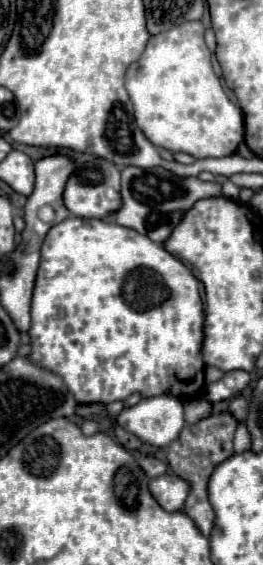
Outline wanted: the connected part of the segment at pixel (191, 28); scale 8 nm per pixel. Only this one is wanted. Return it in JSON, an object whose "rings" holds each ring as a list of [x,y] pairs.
{"rings":[[[191,21],[173,27],[171,31],[159,33],[149,39],[141,59],[137,61],[135,73],[125,81],[127,93],[135,107],[135,121],[145,137],[161,149],[167,151],[183,151],[193,155],[195,159],[201,157],[225,157],[233,155],[243,143],[245,123],[241,109],[223,93],[219,77],[213,73],[211,53],[205,45],[205,27],[201,21]]]}

